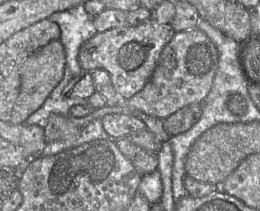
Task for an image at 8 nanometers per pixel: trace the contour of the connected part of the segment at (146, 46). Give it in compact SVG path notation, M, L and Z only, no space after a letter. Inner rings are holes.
M154 16L139 25L127 25L97 32L79 48L79 64L83 71L104 69L108 72L115 91L128 100L139 92L150 79L165 45L175 34L170 23L160 24Z

